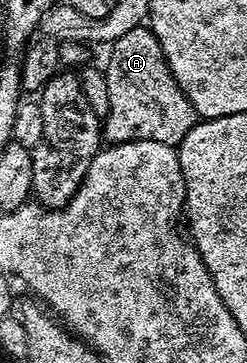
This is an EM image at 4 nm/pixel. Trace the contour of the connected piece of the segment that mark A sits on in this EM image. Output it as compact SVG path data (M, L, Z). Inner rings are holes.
M150 27L134 28L109 45L111 57L105 65L109 110L102 121L102 139L108 145L148 140L178 146L197 122L195 108L173 78L161 50L161 42Z

